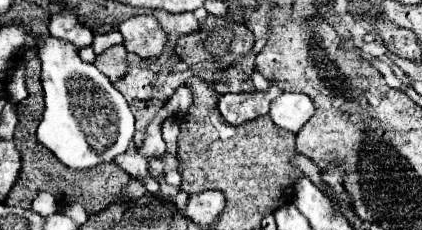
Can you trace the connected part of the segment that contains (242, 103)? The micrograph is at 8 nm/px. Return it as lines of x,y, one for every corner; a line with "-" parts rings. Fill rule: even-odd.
269,80
267,91
238,91
238,93
226,93
220,97
220,113
226,121
232,125
242,125
257,117
267,115
271,102
281,95
283,91
277,84

